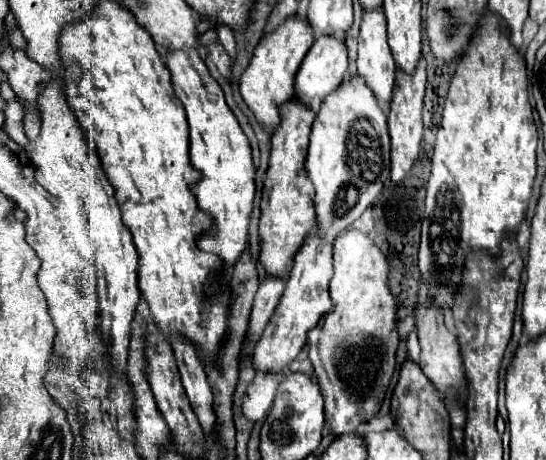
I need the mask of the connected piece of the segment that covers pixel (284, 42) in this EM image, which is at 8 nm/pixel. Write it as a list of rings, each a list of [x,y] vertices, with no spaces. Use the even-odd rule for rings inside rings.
[[[288,17],[284,25],[280,25],[272,35],[264,37],[250,59],[250,65],[240,77],[240,93],[250,111],[254,113],[260,127],[272,135],[276,127],[280,125],[280,107],[294,97],[294,75],[308,53],[308,49],[314,43],[314,33],[308,25],[308,21],[302,21],[298,17]]]

